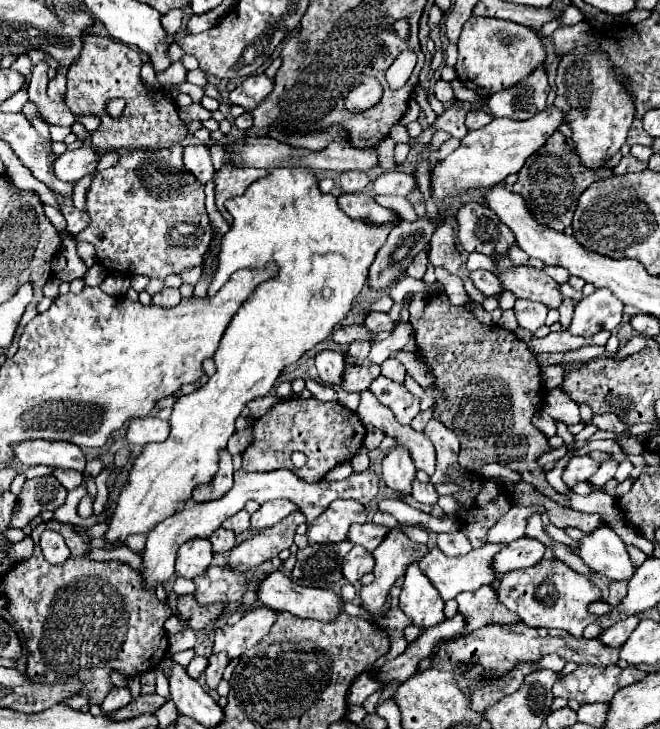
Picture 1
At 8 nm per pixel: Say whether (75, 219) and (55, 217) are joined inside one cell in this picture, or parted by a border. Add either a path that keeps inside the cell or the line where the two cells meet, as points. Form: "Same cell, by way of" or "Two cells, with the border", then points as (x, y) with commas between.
Two cells, with the border (59, 209), (61, 210), (61, 213), (64, 215), (65, 225), (67, 229)

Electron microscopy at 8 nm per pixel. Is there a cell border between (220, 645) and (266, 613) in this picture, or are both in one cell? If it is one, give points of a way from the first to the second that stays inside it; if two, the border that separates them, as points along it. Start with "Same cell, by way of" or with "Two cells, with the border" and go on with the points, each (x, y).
Same cell, by way of (242, 625)

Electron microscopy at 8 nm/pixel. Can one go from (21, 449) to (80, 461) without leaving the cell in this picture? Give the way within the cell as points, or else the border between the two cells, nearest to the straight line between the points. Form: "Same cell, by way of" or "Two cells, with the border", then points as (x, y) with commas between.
Same cell, by way of (79, 463)

